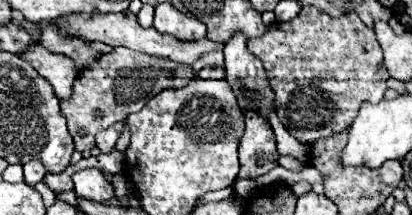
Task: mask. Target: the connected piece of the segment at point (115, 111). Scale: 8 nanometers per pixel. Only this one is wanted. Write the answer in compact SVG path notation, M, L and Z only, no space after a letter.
M124 46L114 48L110 54L102 54L88 70L74 80L74 92L70 100L60 102L60 110L68 120L70 136L74 138L76 150L86 152L94 148L94 136L106 130L114 122L126 120L128 114L140 110L150 96L164 88L182 88L194 78L190 66L168 62L164 58L140 54Z

